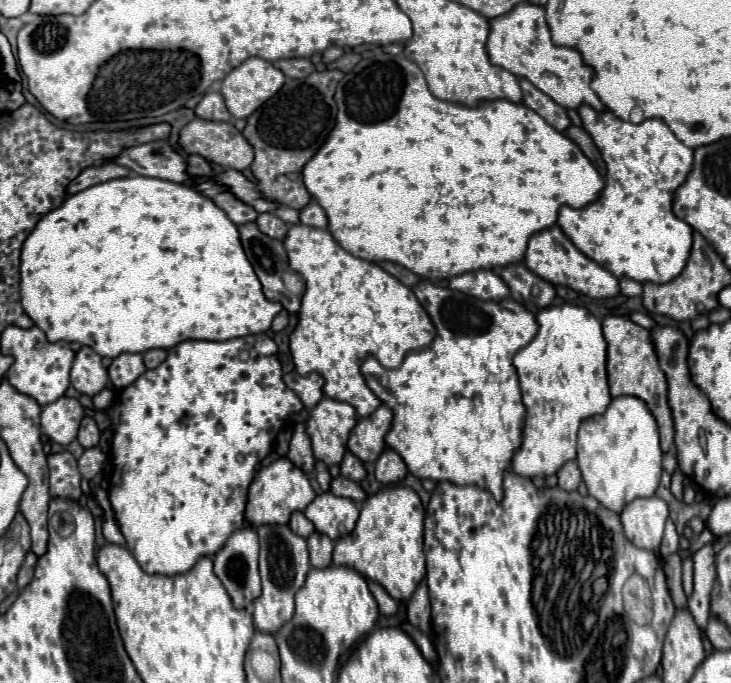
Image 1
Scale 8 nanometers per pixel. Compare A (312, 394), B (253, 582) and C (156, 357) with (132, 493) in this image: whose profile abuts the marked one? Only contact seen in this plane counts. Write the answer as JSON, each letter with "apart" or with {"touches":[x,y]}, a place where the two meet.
{"A":{"touches":[292,390]},"B":{"touches":[227,539]},"C":{"touches":[159,364]}}

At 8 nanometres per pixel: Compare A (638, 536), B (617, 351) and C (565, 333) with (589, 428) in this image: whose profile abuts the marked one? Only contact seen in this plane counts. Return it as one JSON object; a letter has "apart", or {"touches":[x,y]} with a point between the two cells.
{"A":{"touches":[633,500]},"B":{"touches":[651,414]},"C":{"touches":[583,420]}}

